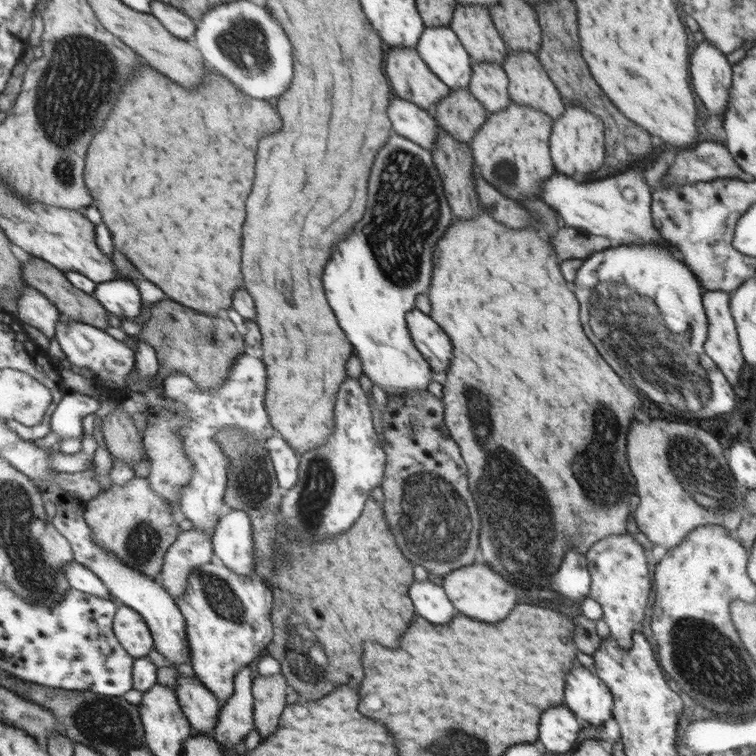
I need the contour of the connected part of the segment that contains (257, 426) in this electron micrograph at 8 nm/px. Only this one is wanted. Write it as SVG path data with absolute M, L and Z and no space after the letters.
M243 354L243 358L235 362L235 366L233 366L233 370L231 370L231 376L225 381L224 385L220 386L221 388L219 388L217 392L205 392L201 390L200 386L189 375L182 372L169 375L163 384L165 395L167 395L169 401L186 404L186 408L188 408L186 416L188 416L188 420L190 420L180 430L180 439L184 442L184 451L191 459L191 463L193 463L193 473L190 483L187 483L180 490L180 497L183 498L179 506L180 512L182 517L186 517L193 522L194 527L203 529L213 536L217 523L229 511L224 498L229 482L227 469L231 467L232 459L229 455L225 456L223 448L221 448L219 442L215 440L216 434L217 432L221 432L221 430L225 430L225 428L231 428L231 426L237 426L237 428L241 428L241 430L246 430L254 440L265 440L265 438L271 438L271 436L275 434L275 428L273 428L273 424L271 424L271 418L269 418L267 410L265 410L267 368L265 368L265 362L263 362L263 360Z

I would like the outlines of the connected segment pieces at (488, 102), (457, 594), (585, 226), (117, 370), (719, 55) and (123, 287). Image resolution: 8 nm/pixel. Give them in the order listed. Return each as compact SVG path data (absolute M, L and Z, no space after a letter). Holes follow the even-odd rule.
M473 61L468 90L485 106L488 114L505 109L509 104L507 78L503 66L497 63Z
M485 564L462 566L447 573L441 582L446 597L455 610L463 612L465 616L481 622L497 622L507 616L507 612L515 606L515 588L507 584L497 572L493 572Z
M633 167L612 177L602 179L568 177L552 174L540 184L540 200L556 211L565 226L580 232L604 236L611 248L621 245L659 245L669 249L673 256L683 262L682 254L663 240L649 218L649 188L643 182L641 167Z
M61 314L57 321L57 336L55 338L65 352L67 360L79 371L93 372L95 376L115 382L117 386L125 386L125 374L129 374L136 365L136 353L123 344L121 340L115 340L105 330L89 325L89 323L73 320L67 315ZM115 376L115 380L113 380Z
M707 40L693 49L693 90L710 112L722 116L731 84L731 66L721 50Z
M117 279L98 284L94 296L120 320L139 316L144 303L137 282L129 279Z

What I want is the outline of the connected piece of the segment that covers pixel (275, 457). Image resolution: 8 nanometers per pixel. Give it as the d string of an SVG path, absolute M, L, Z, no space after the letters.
M281 436L267 440L265 448L269 451L270 459L273 461L273 467L282 488L285 491L293 488L297 484L298 477L299 456L297 456L297 452Z

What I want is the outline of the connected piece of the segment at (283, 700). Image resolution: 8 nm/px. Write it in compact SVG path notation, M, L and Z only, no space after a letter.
M281 673L274 675L254 677L254 706L257 728L261 730L261 736L269 738L273 732L277 732L281 714L287 706L287 677Z

